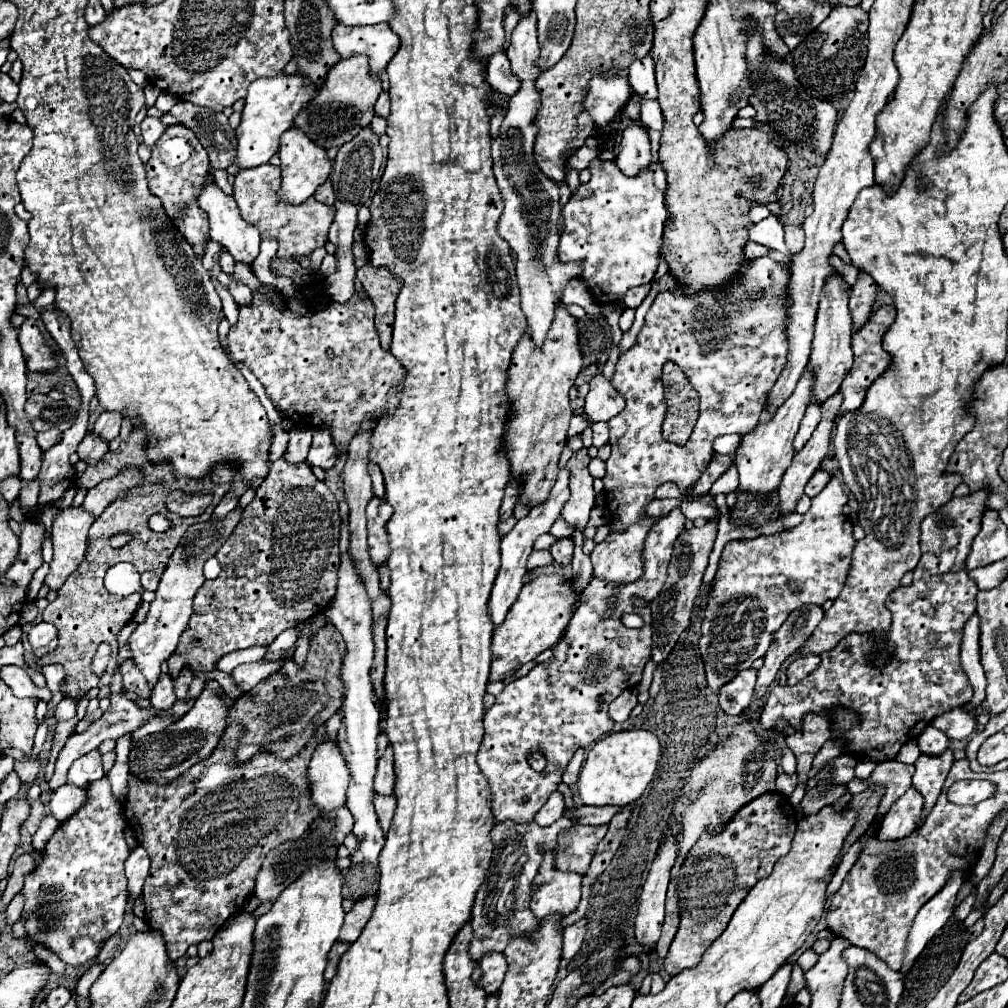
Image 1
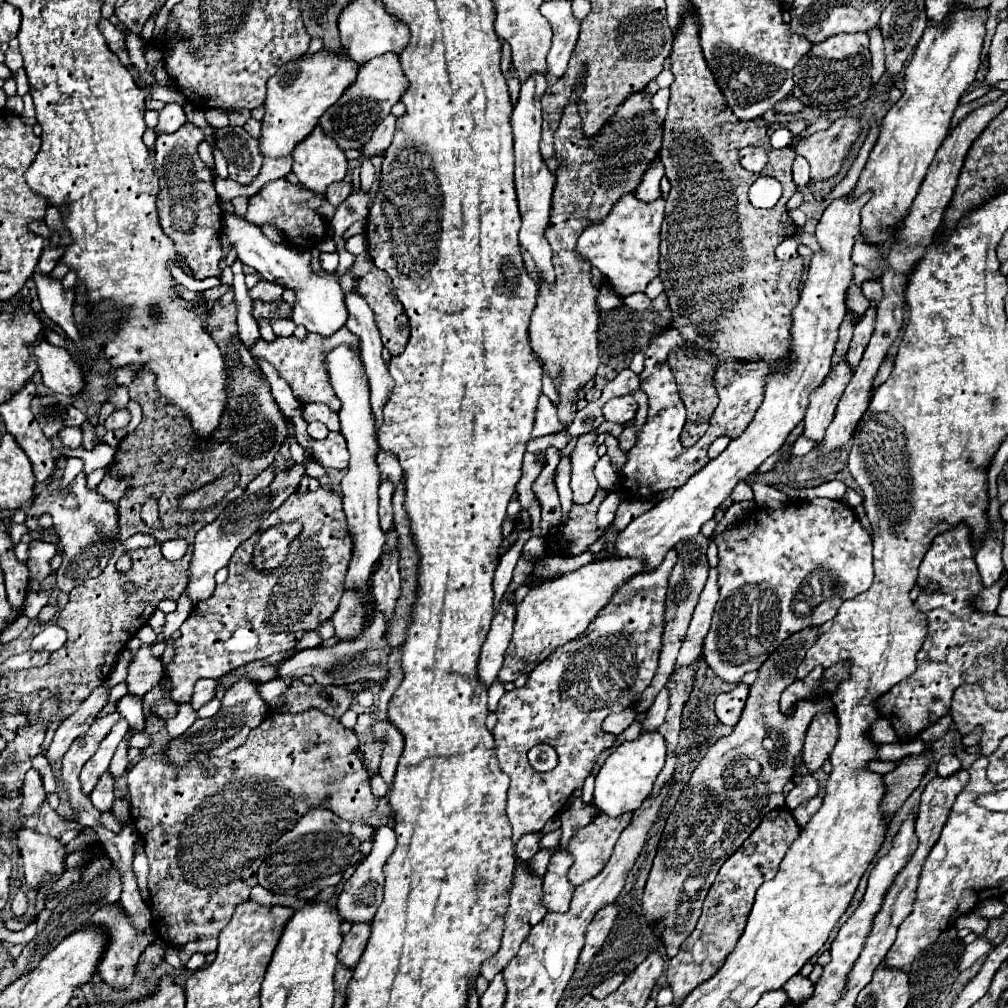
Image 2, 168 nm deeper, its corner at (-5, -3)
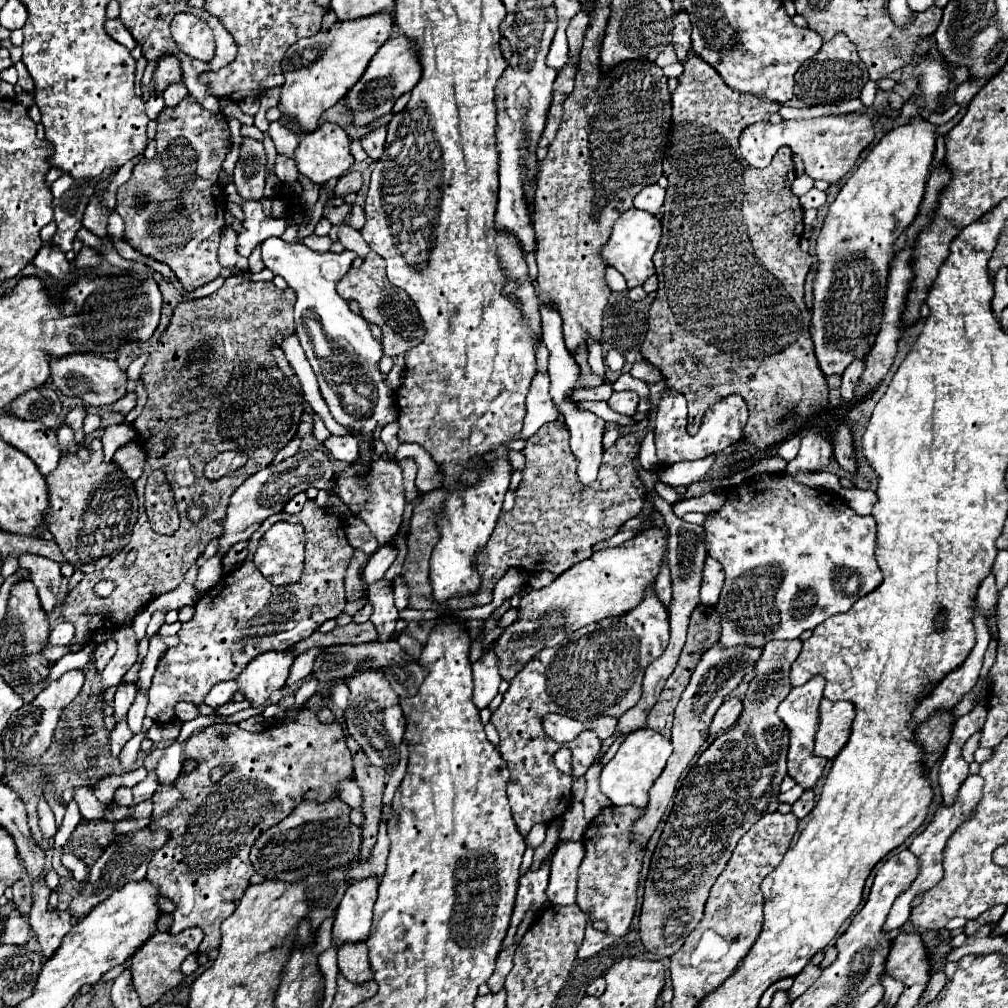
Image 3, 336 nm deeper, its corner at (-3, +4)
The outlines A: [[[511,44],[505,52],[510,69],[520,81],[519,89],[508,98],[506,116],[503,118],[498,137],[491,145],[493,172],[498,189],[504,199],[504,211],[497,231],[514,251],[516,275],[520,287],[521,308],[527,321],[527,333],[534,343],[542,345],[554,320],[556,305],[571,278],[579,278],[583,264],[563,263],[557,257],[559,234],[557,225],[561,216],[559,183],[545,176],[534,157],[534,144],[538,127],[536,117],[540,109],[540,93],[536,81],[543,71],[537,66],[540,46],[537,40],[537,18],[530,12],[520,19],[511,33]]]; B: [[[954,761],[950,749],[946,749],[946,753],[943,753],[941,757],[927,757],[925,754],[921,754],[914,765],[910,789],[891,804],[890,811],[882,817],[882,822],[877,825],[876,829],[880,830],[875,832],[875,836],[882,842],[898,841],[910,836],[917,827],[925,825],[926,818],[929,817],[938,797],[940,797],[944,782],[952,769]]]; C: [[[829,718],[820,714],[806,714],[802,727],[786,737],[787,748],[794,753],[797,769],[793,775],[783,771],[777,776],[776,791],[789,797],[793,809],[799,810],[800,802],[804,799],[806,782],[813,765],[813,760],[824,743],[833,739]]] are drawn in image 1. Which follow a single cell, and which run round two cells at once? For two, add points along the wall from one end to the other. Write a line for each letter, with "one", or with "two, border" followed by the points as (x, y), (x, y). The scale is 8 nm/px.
A: one
B: two, border (911, 787), (922, 797), (921, 813), (915, 824), (917, 826)
C: two, border (796, 773), (798, 782), (789, 797)

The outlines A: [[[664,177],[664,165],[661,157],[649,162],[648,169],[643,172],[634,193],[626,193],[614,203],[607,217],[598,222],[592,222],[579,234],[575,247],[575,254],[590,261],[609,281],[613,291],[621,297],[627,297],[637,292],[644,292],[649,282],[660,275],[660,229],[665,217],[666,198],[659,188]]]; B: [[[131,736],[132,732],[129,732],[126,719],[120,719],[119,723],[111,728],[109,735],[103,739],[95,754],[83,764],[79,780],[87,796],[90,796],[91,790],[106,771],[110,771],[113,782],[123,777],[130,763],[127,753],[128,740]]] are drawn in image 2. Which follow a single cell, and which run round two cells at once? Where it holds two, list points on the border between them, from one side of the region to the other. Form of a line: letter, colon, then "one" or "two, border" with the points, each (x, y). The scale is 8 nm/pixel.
A: two, border (634, 192), (640, 200), (645, 201), (655, 200), (661, 196)
B: two, border (128, 731), (116, 746), (110, 758), (108, 769)

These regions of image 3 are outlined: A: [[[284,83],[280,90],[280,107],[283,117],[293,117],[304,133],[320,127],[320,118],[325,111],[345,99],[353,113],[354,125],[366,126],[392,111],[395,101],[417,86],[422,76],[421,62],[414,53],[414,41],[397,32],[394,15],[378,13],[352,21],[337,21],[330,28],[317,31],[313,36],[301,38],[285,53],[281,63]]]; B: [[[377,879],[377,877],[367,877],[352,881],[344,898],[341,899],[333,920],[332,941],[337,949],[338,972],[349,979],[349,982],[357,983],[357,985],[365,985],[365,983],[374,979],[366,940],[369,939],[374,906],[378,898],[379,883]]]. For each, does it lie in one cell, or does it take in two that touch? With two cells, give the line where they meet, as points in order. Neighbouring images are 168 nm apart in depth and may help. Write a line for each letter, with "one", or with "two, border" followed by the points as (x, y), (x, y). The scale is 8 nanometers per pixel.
A: two, border (397, 33), (387, 40), (374, 54), (359, 79), (348, 90), (344, 98)
B: two, border (365, 943), (360, 941), (345, 943), (337, 951)

